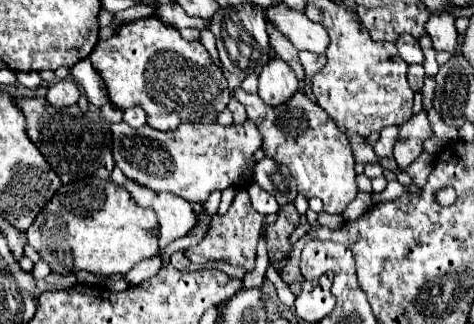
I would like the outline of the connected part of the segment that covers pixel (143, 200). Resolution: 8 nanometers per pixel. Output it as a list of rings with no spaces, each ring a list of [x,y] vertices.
[[[114,168],[110,178],[116,180],[116,184],[126,184],[138,206],[152,208],[158,214],[160,248],[168,246],[170,242],[174,242],[180,236],[186,236],[196,226],[194,204],[182,200],[180,196],[154,194],[148,188],[138,188],[138,184],[130,184],[130,180],[126,180],[126,176],[118,172],[118,168]]]

